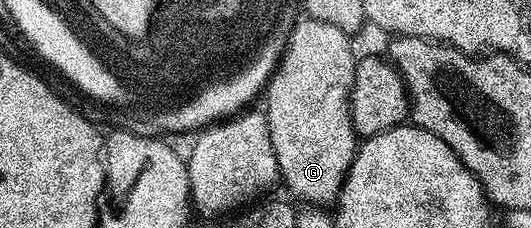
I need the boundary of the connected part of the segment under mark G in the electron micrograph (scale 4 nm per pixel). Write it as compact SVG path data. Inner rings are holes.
M297 20L287 34L286 44L279 54L279 64L266 86L266 116L270 127L270 143L274 143L274 154L277 155L279 180L300 203L308 207L328 207L335 202L352 161L356 158L358 138L350 119L348 97L352 94L358 57L352 54L352 45L348 41L351 41L349 34L330 23Z

